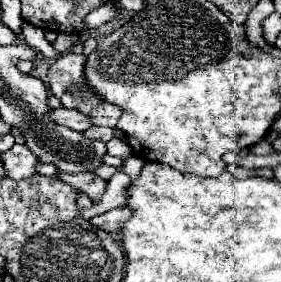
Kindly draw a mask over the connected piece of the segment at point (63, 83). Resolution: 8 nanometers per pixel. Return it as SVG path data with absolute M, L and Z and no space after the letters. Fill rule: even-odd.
M66 52L56 58L48 68L48 88L64 108L74 108L88 114L102 100L96 100L96 96L84 88L84 60L84 54L74 52Z

